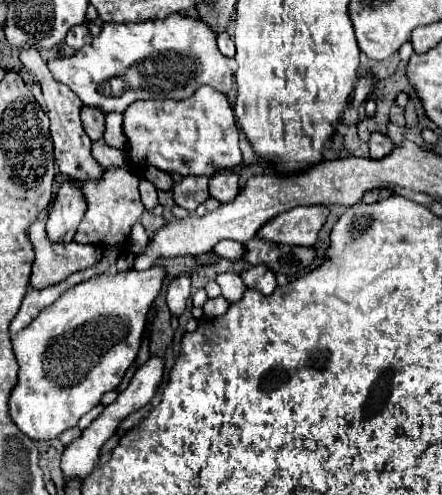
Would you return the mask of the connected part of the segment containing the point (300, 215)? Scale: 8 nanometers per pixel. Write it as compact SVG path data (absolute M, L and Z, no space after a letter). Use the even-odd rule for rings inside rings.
M298 206L272 218L266 226L262 226L258 236L276 244L314 246L328 214L330 206Z

